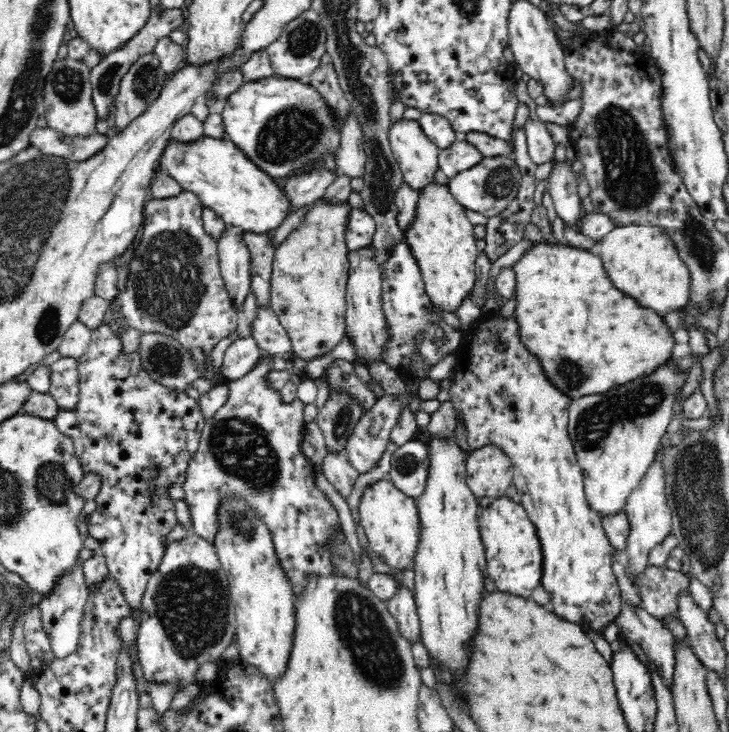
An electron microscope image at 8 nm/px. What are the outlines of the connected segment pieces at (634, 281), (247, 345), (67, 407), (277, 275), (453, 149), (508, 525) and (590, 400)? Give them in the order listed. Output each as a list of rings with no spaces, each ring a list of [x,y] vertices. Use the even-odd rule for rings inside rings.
[[[632,223],[629,225],[618,225],[614,230],[605,234],[594,250],[600,259],[603,260],[604,267],[616,288],[624,290],[632,298],[636,298],[642,306],[654,308],[660,314],[680,310],[687,306],[690,301],[692,276],[688,269],[687,262],[682,259],[677,243],[672,239],[672,235],[663,226],[644,225],[643,223]]]
[[[252,335],[238,336],[226,349],[221,366],[226,382],[242,378],[248,374],[264,353]]]
[[[60,357],[50,365],[52,370],[50,395],[66,412],[74,412],[80,402],[80,376],[78,359]]]
[[[323,200],[302,218],[298,230],[275,250],[271,273],[271,308],[288,333],[291,352],[305,361],[318,359],[329,353],[346,335],[347,279],[349,272],[348,249],[344,239],[345,223],[350,205],[327,204]]]
[[[459,136],[439,152],[439,167],[451,179],[459,172],[476,166],[482,157],[480,150]]]
[[[506,495],[497,497],[489,506],[480,509],[478,521],[487,562],[485,572],[493,580],[496,590],[512,596],[531,598],[534,588],[541,584],[544,572],[544,553],[536,525],[529,518],[524,505],[517,499],[510,499]]]
[[[672,362],[672,366],[664,366],[652,376],[624,384],[604,396],[592,394],[571,401],[568,432],[583,470],[585,499],[598,518],[624,513],[630,493],[654,460],[660,438],[671,420],[676,394],[688,374],[690,372],[678,372]]]

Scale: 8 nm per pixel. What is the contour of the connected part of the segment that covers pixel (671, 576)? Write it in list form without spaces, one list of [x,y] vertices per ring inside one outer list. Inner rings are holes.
[[[650,564],[630,581],[638,590],[644,609],[664,622],[676,614],[676,595],[689,584],[684,573]]]

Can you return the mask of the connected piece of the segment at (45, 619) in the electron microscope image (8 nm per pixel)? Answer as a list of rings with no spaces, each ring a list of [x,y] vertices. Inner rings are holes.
[[[80,564],[59,582],[59,585],[56,586],[54,592],[48,598],[43,598],[38,603],[41,625],[46,636],[50,639],[51,651],[56,658],[66,658],[78,648],[80,632],[82,632],[80,624],[84,620],[84,610],[88,598],[89,590]]]

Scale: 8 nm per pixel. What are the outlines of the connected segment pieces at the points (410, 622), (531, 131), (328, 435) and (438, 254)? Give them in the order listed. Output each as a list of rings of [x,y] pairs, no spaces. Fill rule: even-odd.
[[[404,585],[387,601],[388,610],[396,619],[399,633],[412,645],[421,642],[420,621],[413,593]]]
[[[534,110],[530,112],[530,116],[526,120],[524,132],[526,132],[527,149],[532,160],[539,165],[553,162],[556,144],[552,141],[546,124],[538,118]]]
[[[341,394],[329,396],[317,413],[317,423],[328,453],[345,452],[346,442],[362,415],[360,405],[351,398]]]
[[[435,181],[419,193],[416,220],[407,234],[408,243],[419,262],[426,292],[433,305],[444,314],[457,314],[466,296],[473,298],[476,288],[477,240],[473,233],[474,226],[468,221],[464,210],[464,206],[451,195],[447,185]]]

